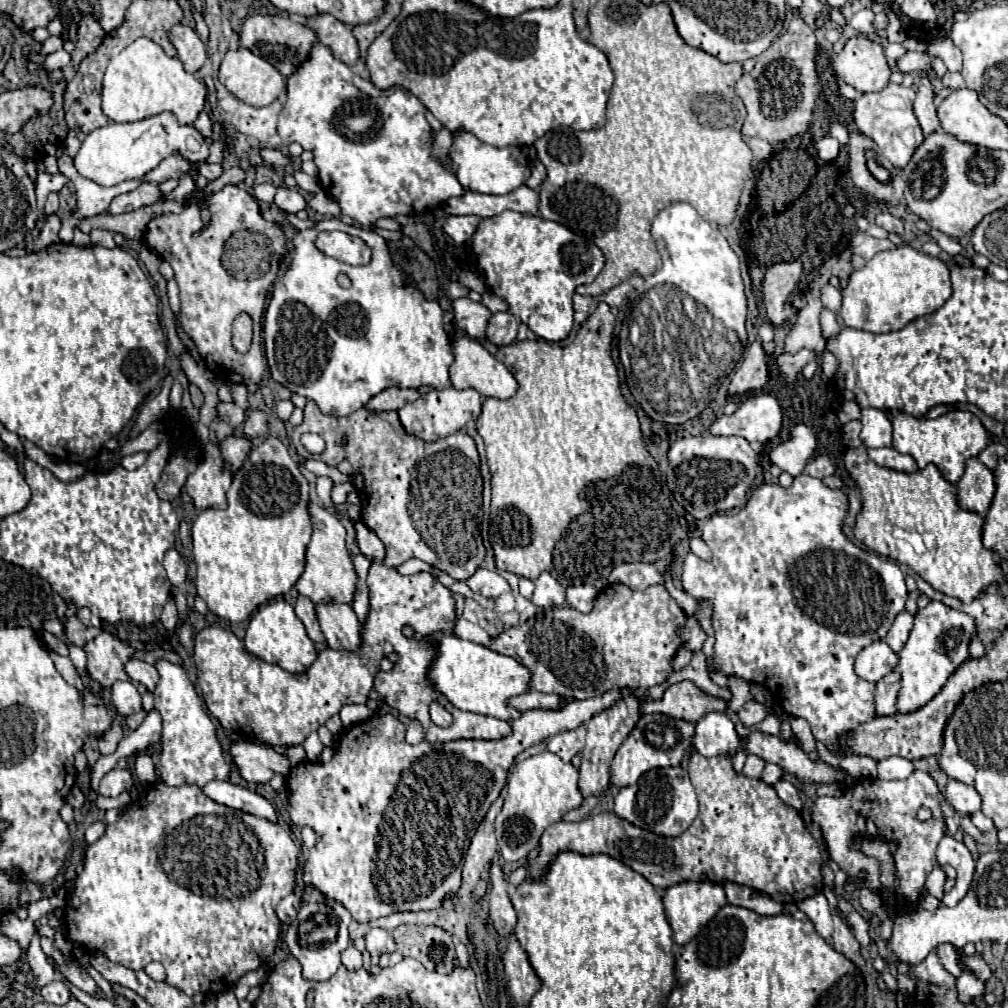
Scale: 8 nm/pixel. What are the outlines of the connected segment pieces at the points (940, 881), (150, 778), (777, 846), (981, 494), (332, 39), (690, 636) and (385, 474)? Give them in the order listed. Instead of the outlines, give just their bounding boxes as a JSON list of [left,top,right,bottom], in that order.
[[926,866,946,902],[136,754,158,782],[528,752,824,904],[956,458,994,516],[306,14,358,66],[678,616,706,652],[292,388,484,580]]

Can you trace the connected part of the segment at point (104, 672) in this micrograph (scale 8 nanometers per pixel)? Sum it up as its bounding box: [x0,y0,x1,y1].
[84,632,147,695]

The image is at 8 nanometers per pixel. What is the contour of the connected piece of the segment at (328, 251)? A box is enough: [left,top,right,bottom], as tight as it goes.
[316,231,372,264]

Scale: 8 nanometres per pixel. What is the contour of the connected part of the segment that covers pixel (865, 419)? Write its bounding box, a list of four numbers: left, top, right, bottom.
[860,408,892,448]

